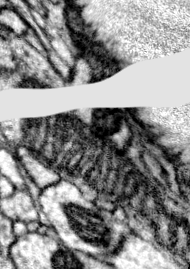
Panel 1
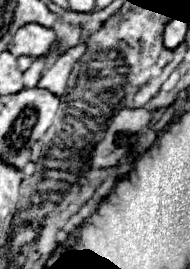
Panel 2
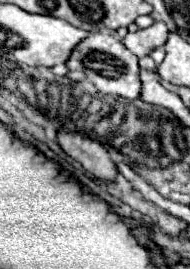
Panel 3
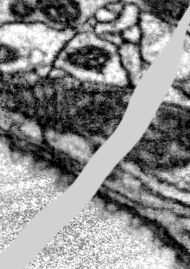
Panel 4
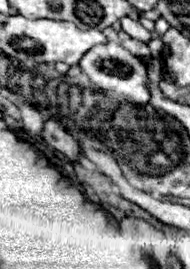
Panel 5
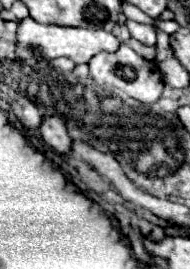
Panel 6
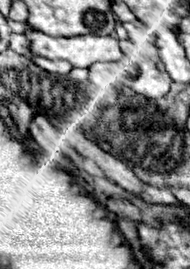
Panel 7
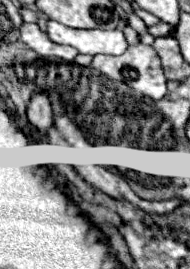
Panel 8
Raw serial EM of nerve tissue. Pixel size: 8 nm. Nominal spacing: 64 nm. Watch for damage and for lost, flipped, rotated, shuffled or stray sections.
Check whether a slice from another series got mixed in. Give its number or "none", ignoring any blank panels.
none

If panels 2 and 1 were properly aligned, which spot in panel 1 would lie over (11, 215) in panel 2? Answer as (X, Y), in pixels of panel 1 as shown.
(157, 246)

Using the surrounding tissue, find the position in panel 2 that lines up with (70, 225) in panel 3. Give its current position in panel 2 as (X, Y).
(183, 167)

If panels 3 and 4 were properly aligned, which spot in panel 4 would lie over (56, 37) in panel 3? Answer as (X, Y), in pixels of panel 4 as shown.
(30, 41)

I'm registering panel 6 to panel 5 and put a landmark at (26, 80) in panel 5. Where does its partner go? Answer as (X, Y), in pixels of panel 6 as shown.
(30, 81)

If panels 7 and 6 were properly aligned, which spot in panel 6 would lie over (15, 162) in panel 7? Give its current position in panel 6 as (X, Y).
(18, 157)

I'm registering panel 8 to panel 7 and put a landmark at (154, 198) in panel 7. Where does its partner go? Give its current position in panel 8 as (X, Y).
(150, 216)

